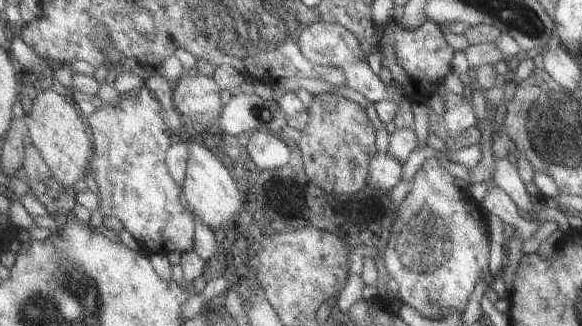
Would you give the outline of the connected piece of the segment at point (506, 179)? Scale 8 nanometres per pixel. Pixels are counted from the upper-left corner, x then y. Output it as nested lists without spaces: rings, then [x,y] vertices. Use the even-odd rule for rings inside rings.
[[[492,155],[493,164],[493,181],[500,189],[503,189],[519,210],[523,210],[533,216],[538,210],[538,202],[534,200],[527,192],[526,185],[518,175],[516,165],[511,164],[509,159],[499,159]]]

